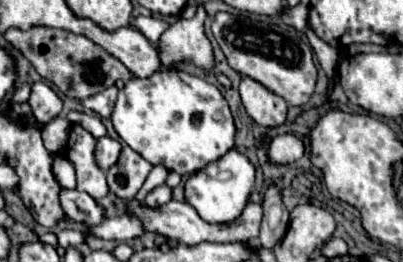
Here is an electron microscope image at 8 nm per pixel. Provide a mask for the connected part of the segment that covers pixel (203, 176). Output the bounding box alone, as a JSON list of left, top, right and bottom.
[186,150,254,224]

